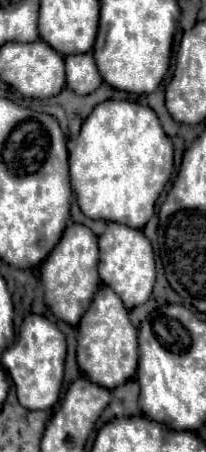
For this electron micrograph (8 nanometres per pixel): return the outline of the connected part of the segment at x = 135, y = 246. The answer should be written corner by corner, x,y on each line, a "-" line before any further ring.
107,224
105,234
99,236
99,276
105,286
117,292
127,310
145,304
151,298
155,284
155,258
147,236
141,230
123,224

